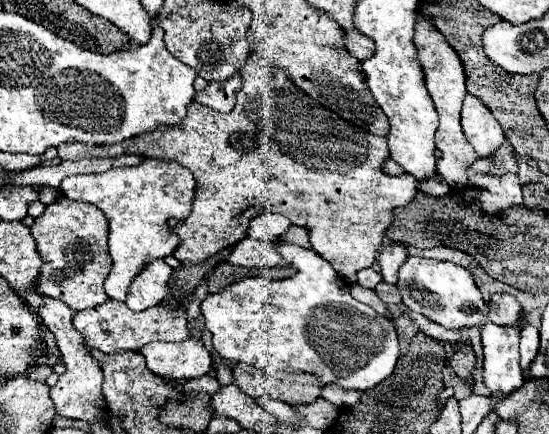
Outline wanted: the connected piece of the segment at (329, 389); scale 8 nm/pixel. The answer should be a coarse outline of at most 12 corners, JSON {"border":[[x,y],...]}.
{"border":[[328,384],[322,398],[338,408],[352,406],[360,400],[362,390],[346,390]]}

